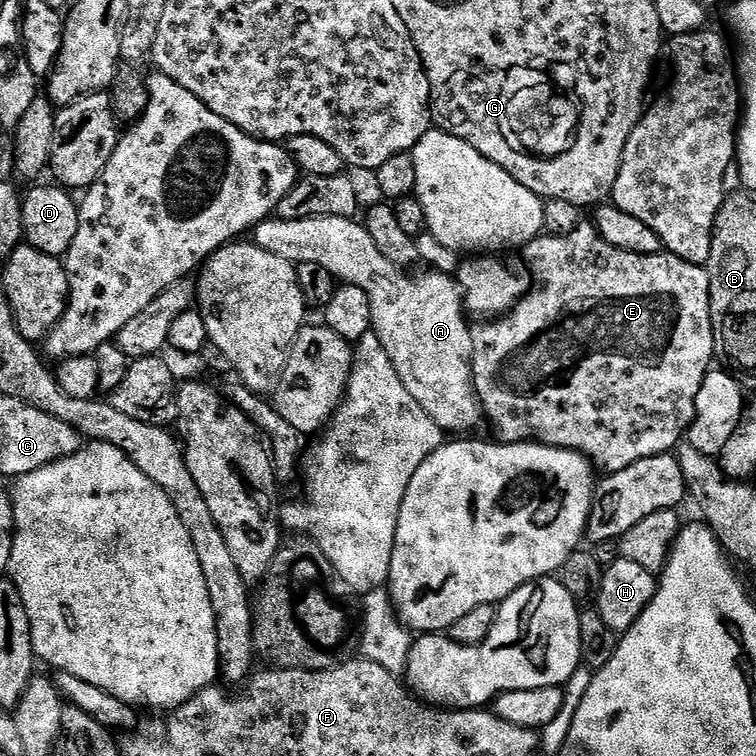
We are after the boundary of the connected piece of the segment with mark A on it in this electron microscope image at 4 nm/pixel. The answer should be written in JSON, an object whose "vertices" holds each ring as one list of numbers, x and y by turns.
{"vertices":[[311,216,301,220,269,218,256,225,254,243,297,266,314,262,314,266,330,270,337,281,366,290,372,311,372,331,376,333,378,342,382,342,382,350,386,350,390,362,394,362,402,386,410,390,418,406,422,406,422,410,426,410,426,414,430,414,430,418,434,418,434,422,438,422,438,426,448,434,468,434,471,428,479,426,480,420,482,424,480,399,472,381,472,328,468,324,460,285,449,273,423,270,409,274,374,246,374,238,370,238,363,223,347,216]]}

